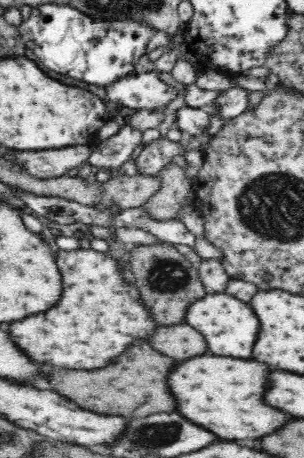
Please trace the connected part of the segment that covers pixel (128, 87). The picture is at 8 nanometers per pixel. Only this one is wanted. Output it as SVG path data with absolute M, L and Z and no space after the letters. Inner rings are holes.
M144 54L136 70L105 89L108 98L123 107L124 111L142 110L151 114L163 114L168 104L178 98L178 90L168 86L158 77L154 61Z

